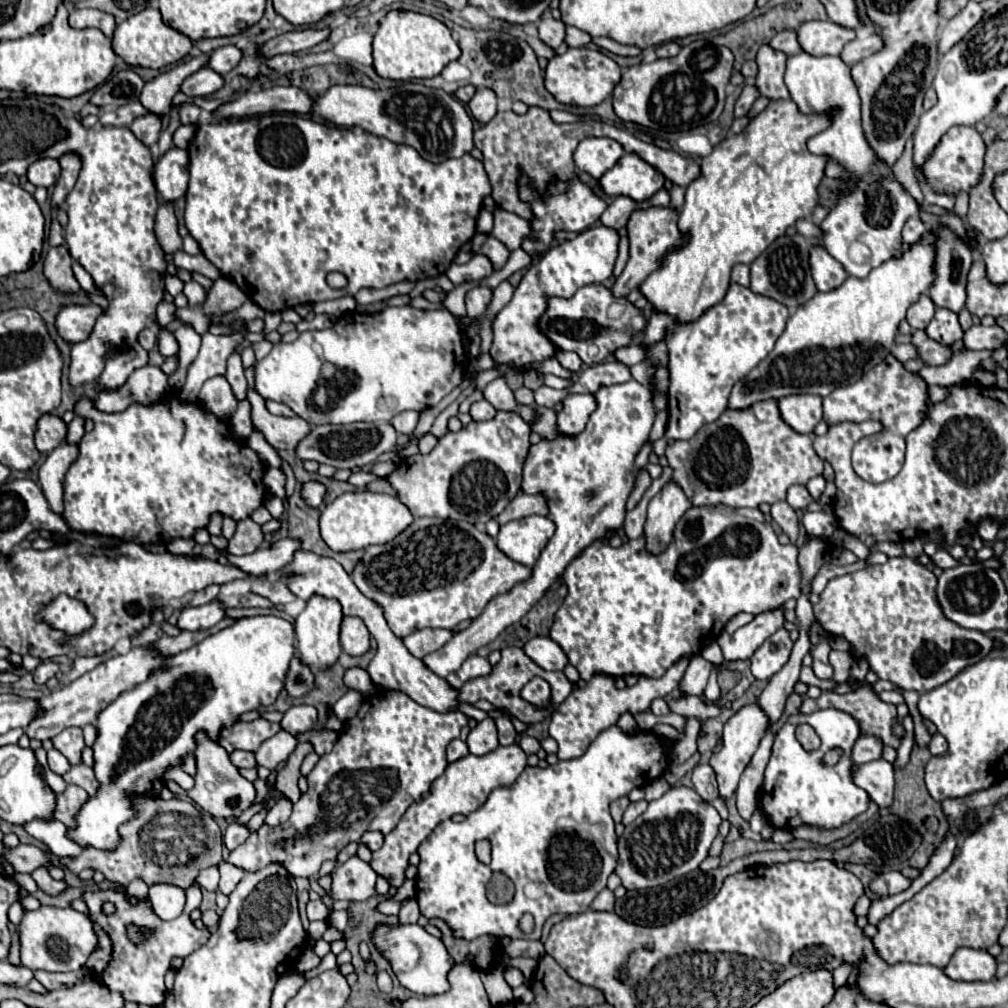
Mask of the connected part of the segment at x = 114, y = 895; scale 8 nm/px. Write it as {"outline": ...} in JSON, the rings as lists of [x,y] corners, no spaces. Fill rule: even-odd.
{"outline":[[[193,883],[187,889],[187,903],[185,903],[185,911],[171,921],[163,921],[155,915],[151,901],[149,899],[127,899],[127,891],[113,887],[113,889],[97,889],[97,891],[85,891],[83,893],[83,901],[89,907],[89,921],[93,923],[93,931],[97,935],[97,947],[93,949],[93,953],[89,955],[87,963],[83,965],[85,969],[89,969],[95,979],[107,987],[109,991],[115,991],[119,995],[123,995],[125,1003],[145,1003],[151,1007],[161,1005],[161,1001],[167,995],[167,989],[163,985],[163,977],[171,967],[171,961],[175,957],[185,959],[187,955],[191,955],[193,951],[197,951],[201,945],[205,945],[205,941],[209,939],[209,931],[207,929],[197,929],[193,927],[189,913],[193,909],[197,909],[197,905],[201,903],[201,889],[197,883]],[[103,901],[111,901],[115,903],[117,911],[115,915],[103,915],[101,913],[101,905]],[[135,923],[139,927],[147,927],[153,929],[151,941],[143,943],[143,945],[133,945],[127,939],[127,925]]]}

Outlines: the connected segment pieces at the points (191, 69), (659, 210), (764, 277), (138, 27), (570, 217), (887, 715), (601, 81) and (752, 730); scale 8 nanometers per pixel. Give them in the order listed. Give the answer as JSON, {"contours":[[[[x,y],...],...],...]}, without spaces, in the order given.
{"contours":[[[[199,55],[187,63],[177,65],[175,69],[165,71],[165,73],[157,75],[155,79],[147,81],[143,91],[141,91],[141,97],[139,97],[141,103],[157,115],[167,115],[171,109],[171,101],[173,101],[175,93],[181,91],[181,83],[189,75],[193,75],[195,71],[203,69],[207,63],[209,63],[209,55]]],[[[647,207],[647,209],[637,209],[631,213],[629,221],[627,221],[627,237],[629,237],[629,261],[621,273],[621,277],[617,277],[615,285],[613,285],[613,293],[617,295],[629,295],[629,291],[633,287],[637,287],[639,283],[643,283],[657,267],[661,267],[663,257],[667,253],[677,251],[679,247],[685,247],[689,241],[687,233],[681,233],[677,229],[677,217],[679,211],[673,207]]],[[[781,237],[765,253],[761,253],[751,263],[751,289],[753,293],[781,301],[789,309],[795,309],[809,301],[817,293],[817,287],[809,271],[809,243],[805,241],[805,237]]],[[[145,9],[129,19],[125,19],[113,35],[113,49],[115,53],[131,67],[149,67],[149,69],[163,69],[171,63],[181,61],[193,49],[193,41],[183,33],[167,27],[161,21],[161,13],[157,9]]],[[[577,177],[573,181],[569,181],[569,183],[551,185],[547,197],[541,197],[535,189],[529,187],[527,179],[521,179],[519,181],[519,195],[521,195],[523,201],[531,203],[533,213],[535,213],[535,217],[531,221],[531,237],[525,239],[523,245],[521,245],[521,249],[527,251],[527,253],[533,253],[533,251],[543,253],[549,247],[549,243],[553,239],[553,233],[557,229],[577,231],[579,233],[579,231],[585,231],[585,229],[593,227],[599,221],[599,217],[605,211],[605,207],[607,207],[605,201],[601,197],[593,195],[593,191],[585,183],[581,183]]],[[[857,689],[857,691],[851,691],[851,693],[845,693],[845,695],[837,695],[833,691],[823,691],[821,697],[817,699],[809,699],[805,697],[803,699],[803,705],[801,705],[801,713],[815,713],[815,711],[823,711],[823,709],[839,709],[839,711],[845,711],[849,713],[857,723],[859,723],[859,729],[861,729],[861,735],[873,735],[873,737],[879,737],[885,745],[889,747],[899,747],[901,745],[901,737],[893,733],[893,725],[897,723],[897,717],[895,717],[895,705],[889,705],[889,703],[883,703],[879,701],[879,697],[871,691],[871,689]]],[[[579,47],[579,49],[567,49],[567,53],[563,55],[555,55],[545,71],[545,87],[547,91],[565,105],[577,105],[577,107],[595,107],[601,101],[605,101],[615,85],[621,79],[621,69],[619,65],[609,59],[605,53],[601,51],[593,51],[587,47]]],[[[751,703],[751,705],[745,705],[741,707],[727,723],[725,723],[725,729],[723,729],[723,747],[711,755],[711,761],[709,765],[713,767],[715,775],[717,775],[717,783],[719,783],[719,793],[723,799],[731,797],[737,789],[737,783],[739,783],[739,777],[743,773],[743,769],[747,767],[747,763],[751,761],[753,753],[757,751],[759,747],[759,741],[765,737],[767,729],[771,725],[771,719],[769,715],[757,705],[757,703]]]]}

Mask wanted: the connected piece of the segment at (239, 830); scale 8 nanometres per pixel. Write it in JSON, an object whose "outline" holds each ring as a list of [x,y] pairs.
{"outline":[[[231,823],[231,825],[227,827],[227,833],[225,833],[225,847],[227,847],[229,851],[233,851],[233,849],[239,847],[247,837],[249,837],[247,827],[237,825],[237,823]]]}

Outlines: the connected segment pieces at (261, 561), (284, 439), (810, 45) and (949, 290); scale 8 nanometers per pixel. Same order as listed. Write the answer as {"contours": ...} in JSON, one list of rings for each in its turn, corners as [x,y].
{"contours":[[[[283,537],[269,547],[257,549],[251,555],[243,555],[243,557],[227,555],[227,559],[229,559],[229,563],[237,565],[241,571],[245,571],[249,575],[269,575],[269,573],[275,573],[275,571],[281,571],[283,567],[287,567],[293,561],[295,551],[299,551],[299,549],[301,549],[299,539]]],[[[255,367],[245,369],[247,377],[247,399],[251,403],[251,415],[253,415],[253,427],[263,431],[265,439],[277,449],[295,449],[301,439],[305,439],[311,433],[311,425],[301,417],[277,417],[271,415],[265,409],[263,397],[255,391]]],[[[807,21],[797,29],[799,45],[811,55],[839,55],[855,39],[855,31],[831,21]]],[[[937,229],[941,245],[937,245],[937,281],[929,293],[937,307],[959,313],[965,305],[965,283],[973,261],[971,249],[957,241],[957,235],[947,229]]]]}

